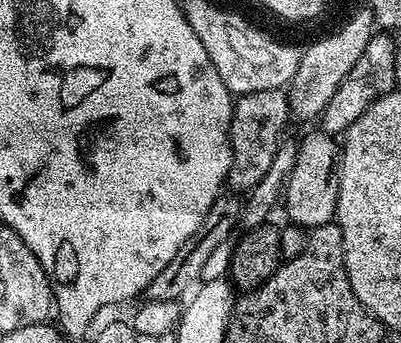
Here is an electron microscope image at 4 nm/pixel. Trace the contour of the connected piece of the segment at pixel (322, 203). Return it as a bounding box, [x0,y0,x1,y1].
[285,131,341,231]

